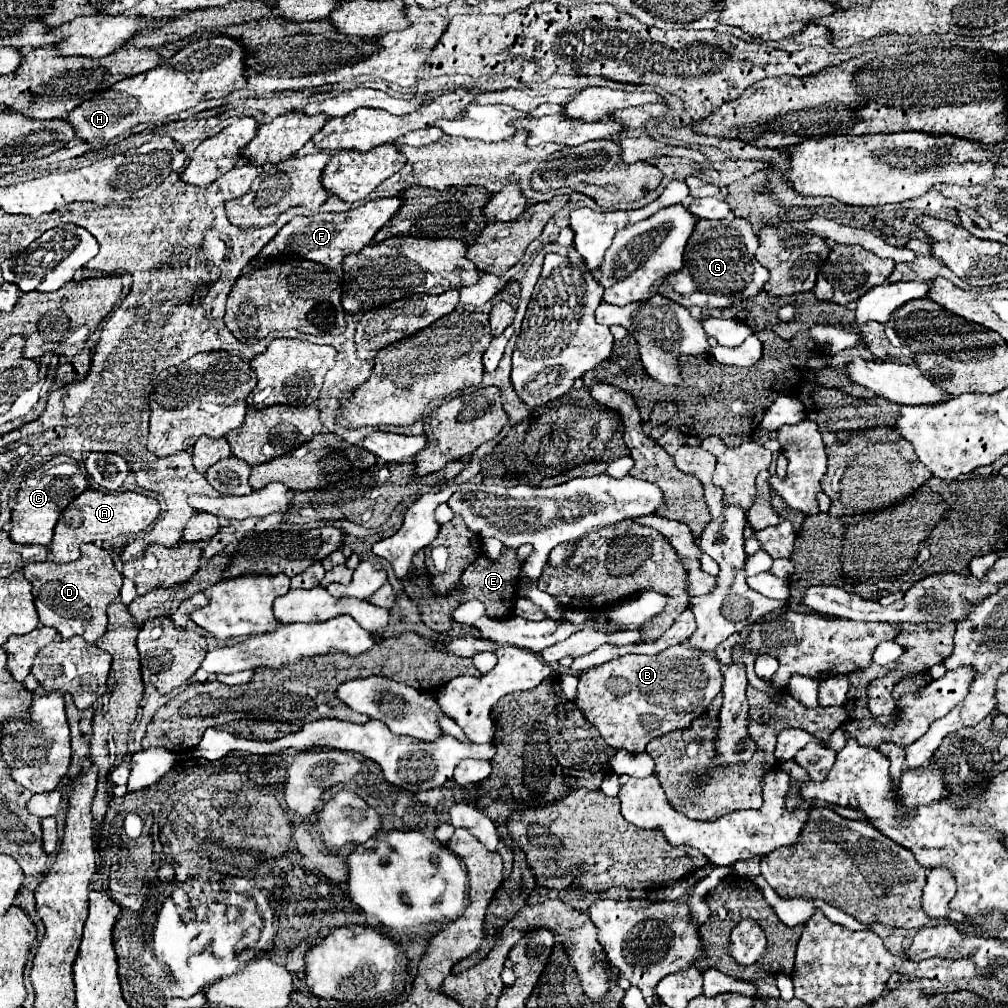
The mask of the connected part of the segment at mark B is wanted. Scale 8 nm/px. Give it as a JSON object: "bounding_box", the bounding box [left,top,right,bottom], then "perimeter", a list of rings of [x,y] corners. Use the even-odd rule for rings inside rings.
{"bounding_box":[574,645,724,753],"perimeter":[[[674,645],[658,655],[624,655],[600,667],[588,669],[578,677],[578,691],[574,705],[584,713],[584,717],[600,731],[602,739],[614,749],[626,749],[630,753],[642,753],[648,741],[662,737],[670,731],[692,727],[692,721],[706,713],[712,699],[722,691],[724,675],[716,673],[720,665],[714,653],[704,653],[688,645]],[[684,689],[698,689],[702,693],[702,703],[684,703]]]}

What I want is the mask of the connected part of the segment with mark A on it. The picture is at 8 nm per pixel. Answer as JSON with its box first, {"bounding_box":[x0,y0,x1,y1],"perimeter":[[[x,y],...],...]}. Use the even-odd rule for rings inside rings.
{"bounding_box":[50,489,160,563],"perimeter":[[[86,489],[76,501],[72,501],[60,515],[56,529],[54,529],[54,539],[50,545],[50,555],[54,563],[68,563],[76,561],[80,551],[80,543],[94,543],[94,541],[108,541],[120,535],[132,535],[132,533],[142,533],[150,527],[150,523],[158,517],[160,505],[156,499],[134,493],[134,491],[124,491],[124,493],[102,493],[96,489]]]}

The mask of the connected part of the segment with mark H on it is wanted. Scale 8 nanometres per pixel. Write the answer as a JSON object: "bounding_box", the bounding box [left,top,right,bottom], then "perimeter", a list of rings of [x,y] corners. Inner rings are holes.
{"bounding_box":[64,39,246,143],"perimeter":[[[194,39],[188,47],[182,47],[174,57],[164,59],[160,67],[146,71],[144,75],[128,77],[92,99],[78,105],[64,117],[74,131],[86,143],[102,143],[130,131],[138,123],[154,123],[168,115],[176,115],[206,99],[220,99],[246,85],[244,55],[240,55],[240,43],[234,39]]]}

